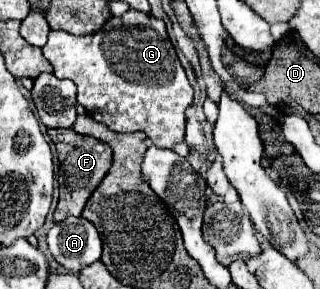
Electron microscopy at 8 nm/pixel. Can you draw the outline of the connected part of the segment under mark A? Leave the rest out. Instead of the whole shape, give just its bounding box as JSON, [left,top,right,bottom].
[48,217,102,273]

